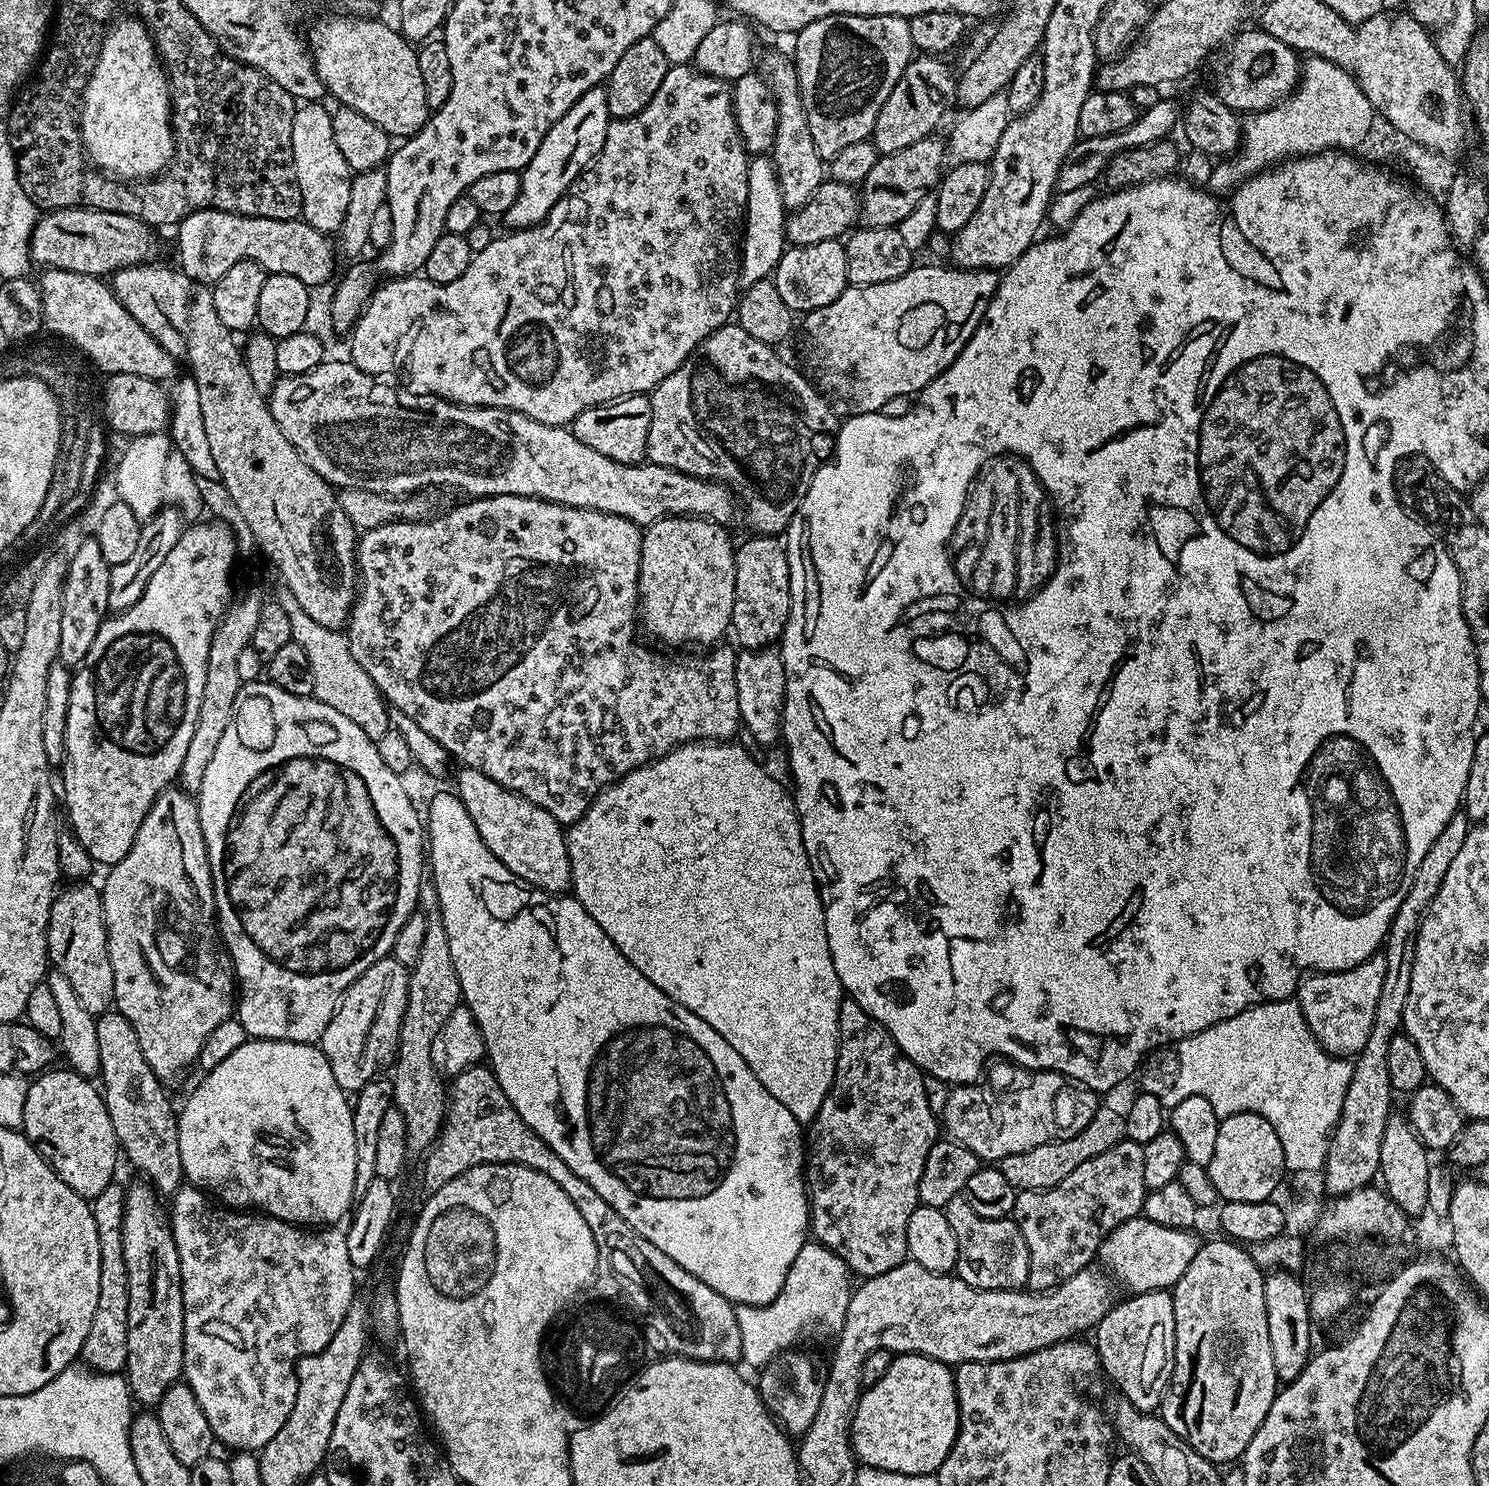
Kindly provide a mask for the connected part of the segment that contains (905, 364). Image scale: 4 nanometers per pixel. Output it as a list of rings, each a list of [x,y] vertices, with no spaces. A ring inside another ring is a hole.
[[[913,266],[902,278],[894,278],[894,282],[849,286],[830,306],[803,317],[804,340],[808,343],[807,371],[837,413],[878,412],[882,402],[890,402],[890,398],[915,397],[958,358],[982,322],[986,306],[1000,284],[1000,276],[991,268],[947,267]],[[930,298],[948,312],[948,326],[932,326]],[[930,340],[934,344],[940,342],[940,350],[934,352],[926,344]]]

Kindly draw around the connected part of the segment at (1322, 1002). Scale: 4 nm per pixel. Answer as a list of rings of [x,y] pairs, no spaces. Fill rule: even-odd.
[[[1377,954],[1366,958],[1358,966],[1341,972],[1317,972],[1308,974],[1300,981],[1294,996],[1298,1001],[1306,1026],[1314,1034],[1314,1038],[1328,1051],[1330,1056],[1355,1058],[1366,1046],[1366,1038],[1370,1038],[1370,1026],[1374,1026],[1374,1010],[1378,1010],[1378,994],[1382,994],[1382,978],[1386,978],[1386,958]]]

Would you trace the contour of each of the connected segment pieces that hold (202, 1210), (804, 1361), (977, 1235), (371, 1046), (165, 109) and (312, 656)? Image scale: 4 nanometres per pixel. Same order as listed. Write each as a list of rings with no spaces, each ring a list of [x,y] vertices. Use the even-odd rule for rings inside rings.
[[[188,1182],[181,1183],[180,1189],[171,1197],[170,1203],[172,1203],[170,1223],[180,1259],[180,1289],[184,1303],[183,1383],[187,1384],[194,1398],[198,1398],[198,1406],[202,1406],[202,1414],[206,1414],[206,1422],[210,1422],[210,1430],[219,1443],[221,1440],[230,1448],[229,1450],[255,1453],[264,1448],[266,1442],[270,1442],[270,1438],[278,1434],[278,1430],[282,1430],[286,1418],[290,1418],[290,1410],[294,1410],[294,1398],[298,1398],[296,1362],[304,1356],[321,1352],[331,1342],[332,1335],[336,1333],[342,1318],[346,1318],[346,1310],[350,1310],[352,1301],[357,1295],[357,1273],[350,1262],[350,1250],[346,1250],[347,1231],[340,1226],[324,1226],[319,1230],[309,1230],[304,1226],[287,1224],[285,1220],[275,1220],[273,1216],[267,1214],[229,1210],[227,1207],[217,1206],[201,1189]]]
[[[789,1350],[759,1369],[758,1376],[760,1397],[769,1412],[776,1417],[789,1437],[803,1437],[804,1432],[810,1430],[810,1422],[814,1422],[814,1414],[818,1414],[818,1402],[822,1402],[824,1382],[821,1369],[819,1372],[815,1362],[803,1356],[800,1350]]]
[[[963,1195],[950,1198],[943,1210],[946,1222],[950,1222],[950,1230],[954,1230],[954,1238],[958,1238],[958,1258],[954,1272],[962,1282],[995,1292],[1020,1290],[1027,1285],[1030,1254],[1026,1238],[1022,1238],[1022,1230],[1015,1219],[982,1218],[982,1214],[974,1214],[974,1210],[970,1210]]]
[[[385,958],[374,962],[370,970],[363,972],[352,985],[344,992],[344,997],[336,1005],[336,1013],[330,1018],[330,1026],[322,1034],[318,1047],[324,1051],[326,1062],[330,1062],[330,1070],[334,1070],[334,1078],[338,1086],[345,1094],[359,1092],[362,1085],[377,1075],[376,1067],[384,1059],[395,1053],[396,1046],[400,1042],[400,1027],[402,1018],[406,1014],[408,1002],[408,974],[409,969],[402,966],[402,962],[391,958]]]
[[[139,18],[131,19],[117,19],[110,30],[105,31],[96,65],[83,90],[82,103],[78,108],[80,141],[84,143],[87,159],[99,171],[125,182],[150,180],[153,176],[159,176],[171,162],[176,149],[168,74],[163,63],[158,62],[156,44],[152,41],[152,33],[144,21]]]
[[[283,582],[277,583],[274,602],[289,615],[293,643],[306,650],[311,670],[314,672],[313,697],[325,702],[328,706],[333,706],[334,710],[338,710],[352,722],[357,722],[370,739],[380,740],[391,727],[388,706],[376,684],[350,653],[347,637],[339,629],[328,628],[314,622],[314,618],[311,618],[298,606],[298,598],[294,597],[290,588]]]

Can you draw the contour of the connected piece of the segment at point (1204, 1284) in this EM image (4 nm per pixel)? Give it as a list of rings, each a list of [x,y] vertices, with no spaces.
[[[1219,1238],[1201,1243],[1198,1254],[1194,1254],[1194,1262],[1186,1266],[1186,1274],[1171,1289],[1174,1302],[1174,1322],[1176,1323],[1176,1365],[1172,1371],[1172,1383],[1168,1385],[1168,1394],[1164,1397],[1164,1403],[1160,1405],[1158,1412],[1164,1424],[1174,1430],[1181,1440],[1188,1443],[1189,1449],[1203,1460],[1211,1460],[1217,1466],[1223,1466],[1227,1460],[1239,1461],[1244,1455],[1246,1446],[1254,1438],[1254,1434],[1262,1426],[1270,1406],[1274,1402],[1278,1391],[1278,1381],[1274,1370],[1274,1354],[1270,1354],[1270,1330],[1266,1326],[1266,1302],[1264,1301],[1264,1276],[1262,1270],[1251,1256],[1239,1243],[1228,1238]]]

